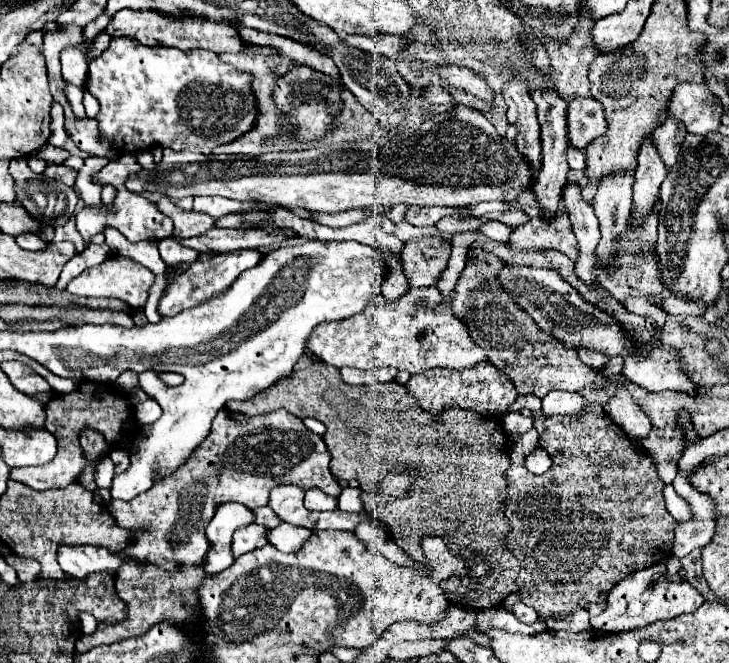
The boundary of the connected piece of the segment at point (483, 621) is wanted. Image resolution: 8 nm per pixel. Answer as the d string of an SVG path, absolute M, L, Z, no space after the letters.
M494 607L488 611L478 611L478 621L474 624L474 628L478 631L486 631L486 629L500 628L512 633L524 633L535 635L546 631L545 622L537 620L527 625L516 619L516 615L512 611L506 611L502 607Z

